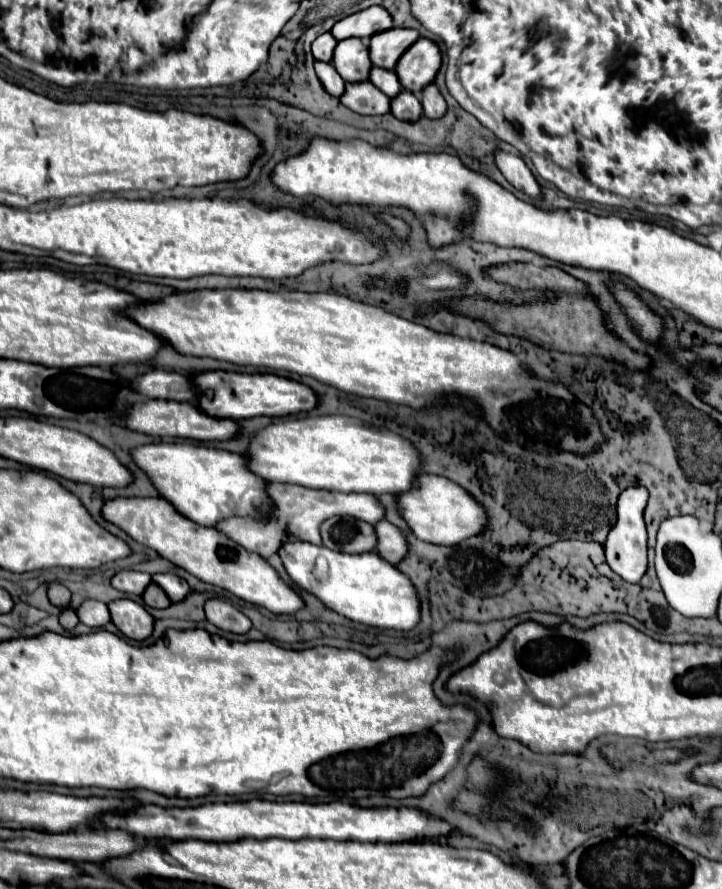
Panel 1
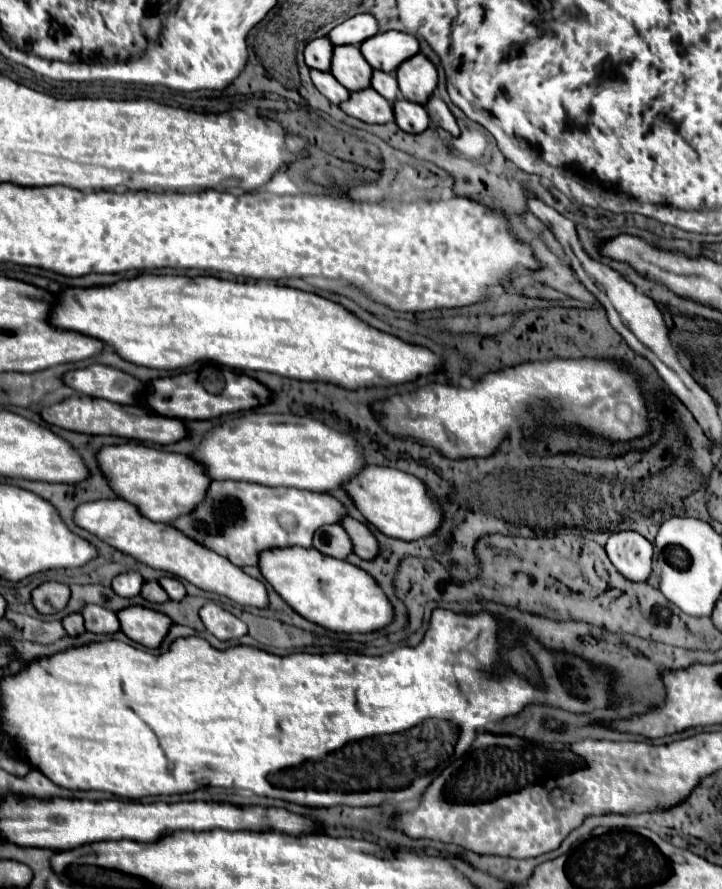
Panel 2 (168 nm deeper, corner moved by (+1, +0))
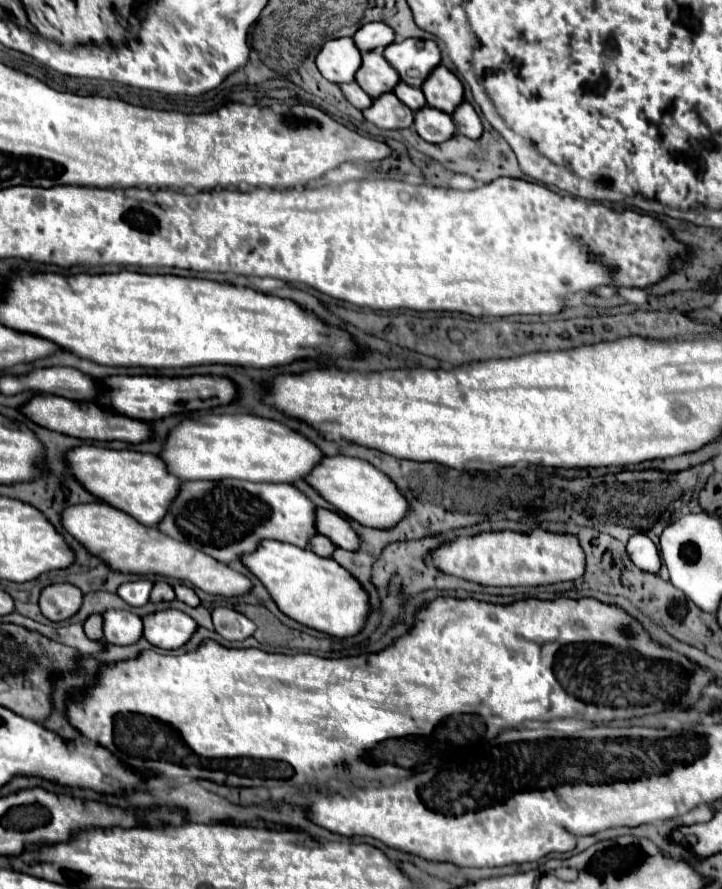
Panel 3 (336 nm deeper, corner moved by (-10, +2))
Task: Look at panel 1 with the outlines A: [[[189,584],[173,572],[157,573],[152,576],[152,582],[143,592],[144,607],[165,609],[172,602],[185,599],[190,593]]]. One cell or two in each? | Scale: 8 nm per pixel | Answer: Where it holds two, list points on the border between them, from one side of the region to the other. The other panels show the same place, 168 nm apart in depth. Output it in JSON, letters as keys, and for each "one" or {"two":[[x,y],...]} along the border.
{"A":{"two":[[151,582],[154,582],[171,602]]}}

